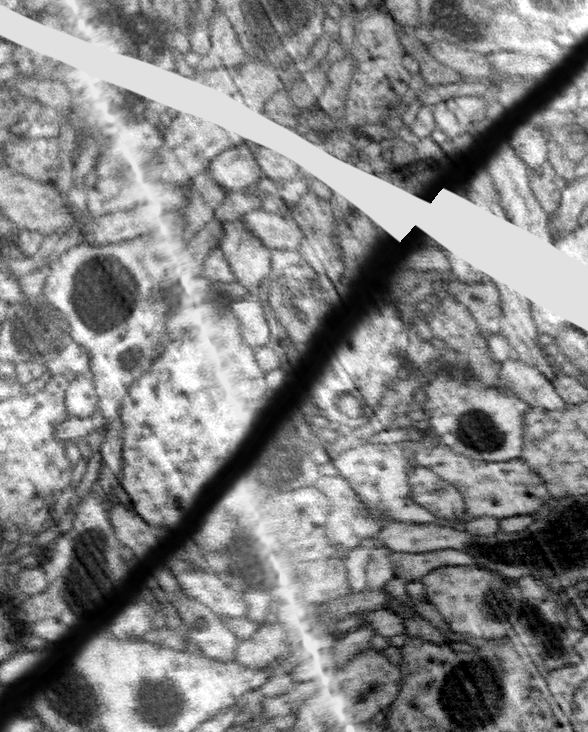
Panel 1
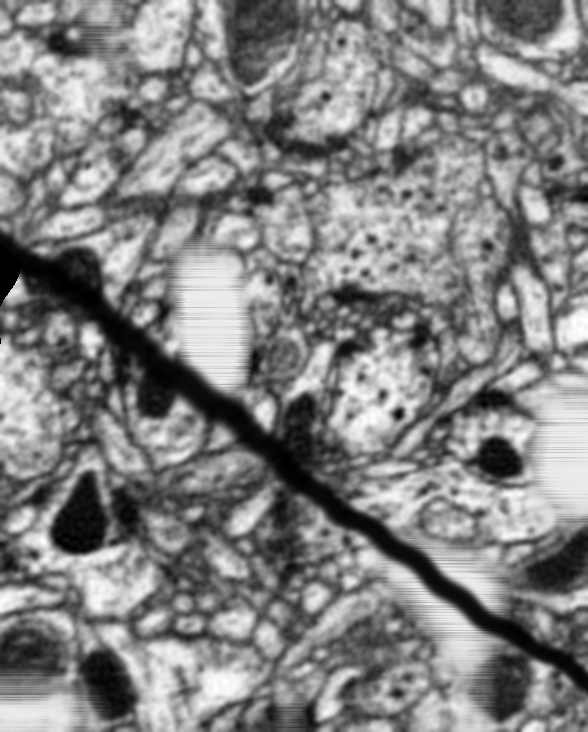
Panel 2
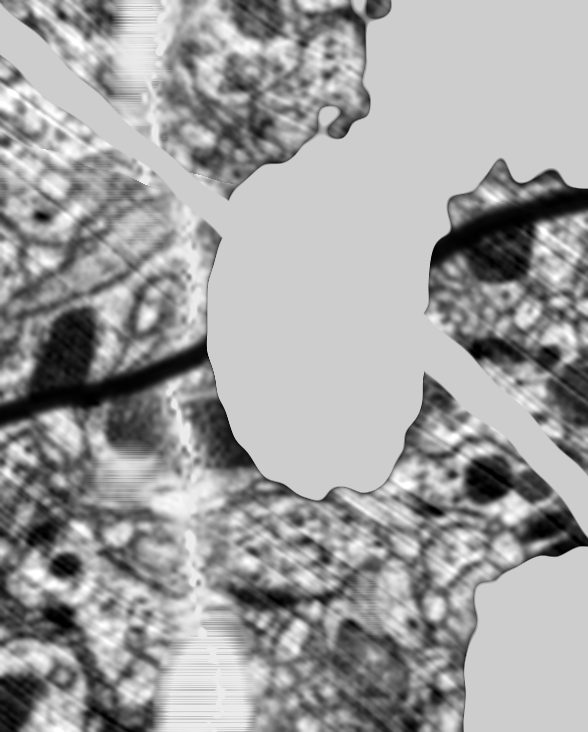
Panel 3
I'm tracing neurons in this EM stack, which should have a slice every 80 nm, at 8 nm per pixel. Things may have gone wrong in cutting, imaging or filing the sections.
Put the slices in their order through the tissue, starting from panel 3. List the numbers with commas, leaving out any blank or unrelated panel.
3, 2, 1

